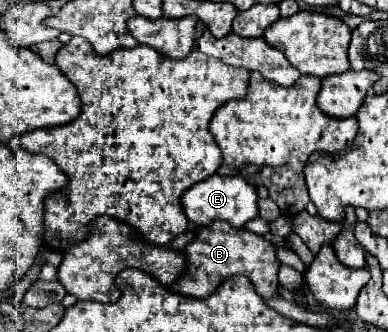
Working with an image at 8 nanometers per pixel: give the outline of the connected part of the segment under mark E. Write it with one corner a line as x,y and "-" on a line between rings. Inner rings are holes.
212,174
210,178
190,186
180,198
184,214
188,216
190,222
202,226
210,224
212,220
226,220
234,228
244,228
248,220
254,220
258,216
256,202
258,202
256,188
250,182
240,180
238,176
218,176
218,174

